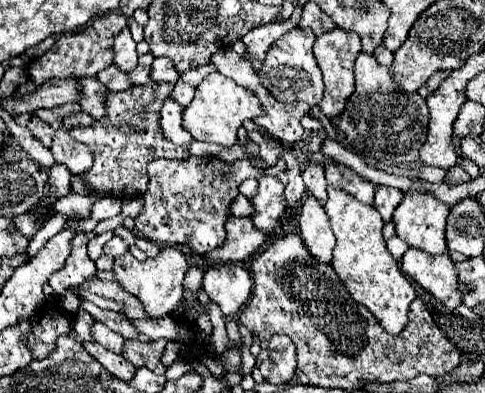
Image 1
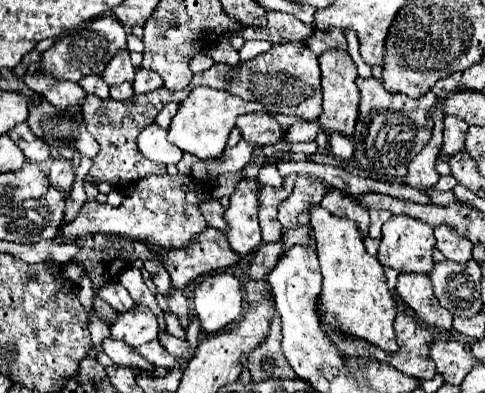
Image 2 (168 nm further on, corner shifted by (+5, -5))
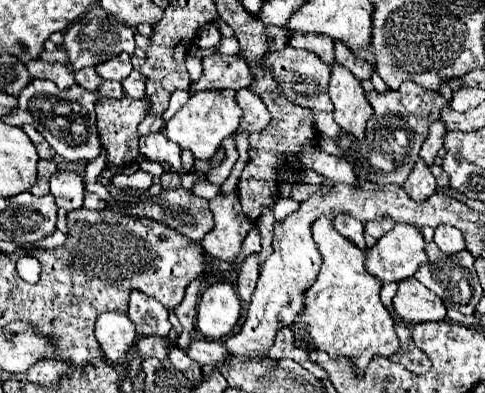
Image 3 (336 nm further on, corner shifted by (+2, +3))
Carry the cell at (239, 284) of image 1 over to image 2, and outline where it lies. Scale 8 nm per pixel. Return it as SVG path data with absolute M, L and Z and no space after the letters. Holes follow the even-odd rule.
M232 274L206 276L194 290L196 316L206 334L216 334L242 316L242 292Z

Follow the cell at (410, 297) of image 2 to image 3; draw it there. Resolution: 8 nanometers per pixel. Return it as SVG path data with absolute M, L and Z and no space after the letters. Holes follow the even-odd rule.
M405 278L393 298L393 310L407 322L441 322L447 318L447 308L439 296L427 290L419 280Z

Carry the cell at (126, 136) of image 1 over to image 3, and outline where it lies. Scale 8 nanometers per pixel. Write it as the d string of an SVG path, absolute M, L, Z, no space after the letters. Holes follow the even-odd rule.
M101 96L95 104L95 112L97 112L97 128L99 128L99 140L101 144L105 146L105 154L107 154L107 162L115 168L121 168L121 166L127 166L131 162L135 162L139 158L139 132L137 132L137 126L141 124L141 120L149 114L151 110L151 102L147 102L147 98L141 98L141 100L135 100L135 98L121 98L121 100L115 100L115 98L107 98L107 96Z

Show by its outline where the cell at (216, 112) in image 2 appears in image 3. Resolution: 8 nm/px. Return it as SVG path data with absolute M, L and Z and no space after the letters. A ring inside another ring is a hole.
M203 90L195 92L189 102L167 122L165 136L177 142L181 148L189 148L195 158L209 160L217 146L239 128L241 108L235 100L233 90Z

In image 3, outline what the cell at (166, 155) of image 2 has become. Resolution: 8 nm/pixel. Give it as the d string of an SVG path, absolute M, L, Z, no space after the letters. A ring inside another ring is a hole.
M153 132L153 134L141 136L139 150L151 162L167 162L167 164L171 164L171 168L175 172L179 172L179 168L181 168L181 158L179 158L181 148L175 142L171 142L163 132Z

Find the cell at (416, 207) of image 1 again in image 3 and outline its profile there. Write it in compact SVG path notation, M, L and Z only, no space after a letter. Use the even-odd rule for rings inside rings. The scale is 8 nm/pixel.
M395 224L387 236L367 250L365 268L383 284L413 276L427 262L423 232L413 224Z

